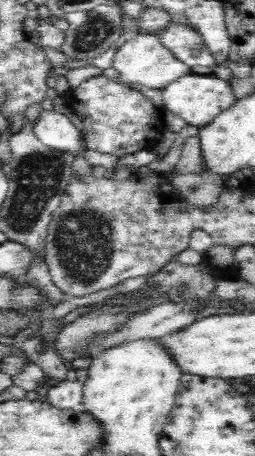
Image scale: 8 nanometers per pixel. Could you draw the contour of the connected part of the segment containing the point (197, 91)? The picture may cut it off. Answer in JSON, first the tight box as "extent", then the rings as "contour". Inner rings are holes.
{"extent":[162,72,236,129],"contour":[[[189,72],[162,88],[165,108],[185,120],[187,125],[200,129],[207,126],[220,112],[227,110],[236,100],[233,98],[231,87],[227,81],[215,74],[200,75]]]}

